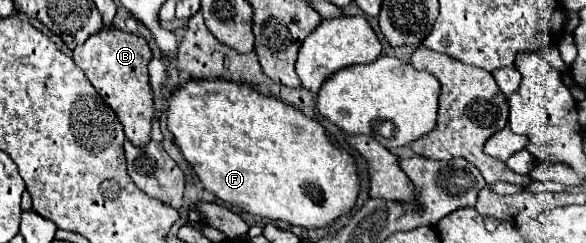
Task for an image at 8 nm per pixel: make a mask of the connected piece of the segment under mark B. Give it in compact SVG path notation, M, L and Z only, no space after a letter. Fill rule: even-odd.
M101 28L97 34L89 36L85 44L73 50L73 60L85 72L101 98L115 110L125 128L127 140L135 146L145 146L149 142L151 120L155 116L153 92L147 76L147 64L151 60L151 48L147 40L137 34Z

